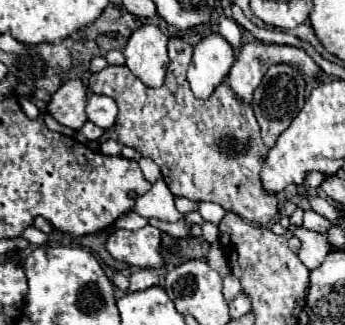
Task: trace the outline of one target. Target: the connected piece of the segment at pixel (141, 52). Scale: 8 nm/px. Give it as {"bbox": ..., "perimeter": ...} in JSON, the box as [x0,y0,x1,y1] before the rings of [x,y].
{"bbox":[123,24,167,88],"perimeter":[[[151,24],[137,28],[123,48],[127,68],[143,80],[143,84],[157,88],[163,84],[167,72],[167,36]]]}

